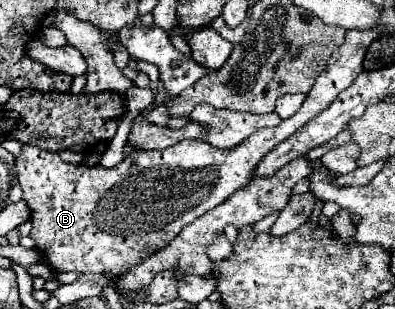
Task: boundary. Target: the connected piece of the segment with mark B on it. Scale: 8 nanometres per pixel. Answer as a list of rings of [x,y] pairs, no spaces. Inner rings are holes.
[[[346,31],[344,45],[336,53],[332,53],[332,57],[328,59],[324,73],[320,73],[320,77],[316,79],[300,111],[296,111],[288,119],[282,119],[278,127],[266,127],[266,129],[254,131],[246,141],[242,141],[240,145],[232,149],[216,149],[208,145],[206,141],[188,139],[188,141],[180,141],[166,149],[134,151],[116,167],[104,169],[102,165],[68,165],[66,161],[58,157],[58,153],[50,153],[38,147],[24,145],[24,151],[18,157],[16,167],[18,167],[18,181],[24,191],[24,203],[30,209],[30,223],[32,223],[30,237],[38,245],[44,259],[58,273],[68,273],[68,271],[108,273],[112,287],[118,289],[118,281],[132,267],[152,257],[152,253],[166,249],[172,243],[172,239],[188,223],[192,223],[206,211],[214,209],[216,205],[224,203],[238,189],[244,189],[252,181],[252,173],[256,171],[258,163],[266,157],[266,153],[270,153],[276,145],[280,145],[284,139],[296,133],[304,123],[320,115],[336,99],[340,91],[348,89],[352,81],[362,73],[364,53],[376,37],[378,37],[376,31],[374,33],[372,31]]]

